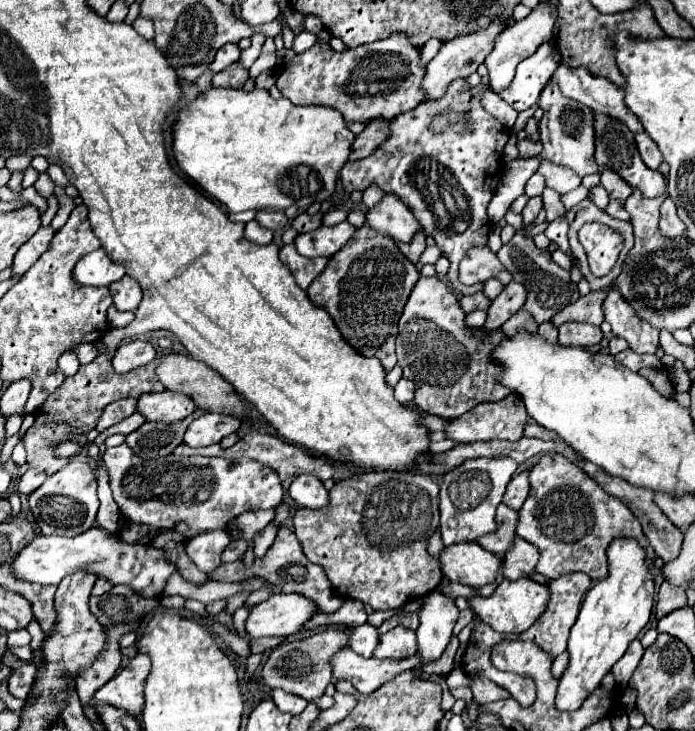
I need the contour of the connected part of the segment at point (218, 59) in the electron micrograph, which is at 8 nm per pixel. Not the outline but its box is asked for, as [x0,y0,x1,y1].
[210,45,240,73]

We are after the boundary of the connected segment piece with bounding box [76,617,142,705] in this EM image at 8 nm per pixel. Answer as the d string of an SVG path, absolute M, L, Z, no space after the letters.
M140 619L124 623L124 625L114 625L106 629L108 641L106 647L100 651L100 655L94 659L94 663L86 669L80 669L76 675L76 691L80 695L82 705L88 705L92 701L94 691L98 691L106 681L110 681L116 671L120 669L122 653L120 653L120 637L126 633L132 633L140 627Z

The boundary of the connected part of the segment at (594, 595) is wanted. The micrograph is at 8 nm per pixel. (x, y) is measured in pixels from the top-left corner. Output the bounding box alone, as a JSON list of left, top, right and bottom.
[556,537,654,711]

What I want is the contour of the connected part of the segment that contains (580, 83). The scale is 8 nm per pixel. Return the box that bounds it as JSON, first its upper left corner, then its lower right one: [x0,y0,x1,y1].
[552,65,644,133]

